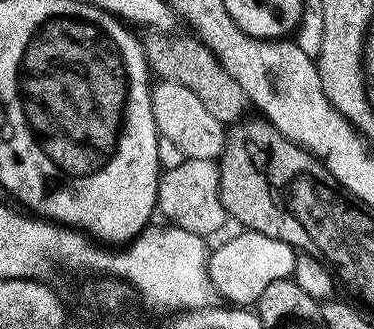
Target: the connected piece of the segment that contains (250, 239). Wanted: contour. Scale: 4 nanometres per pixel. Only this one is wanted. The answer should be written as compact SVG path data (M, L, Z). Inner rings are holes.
M237 231L230 241L225 241L217 250L210 252L209 279L214 290L226 297L226 302L237 307L249 307L257 302L259 295L275 279L292 278L297 262L297 253L292 245L271 239L267 235Z

